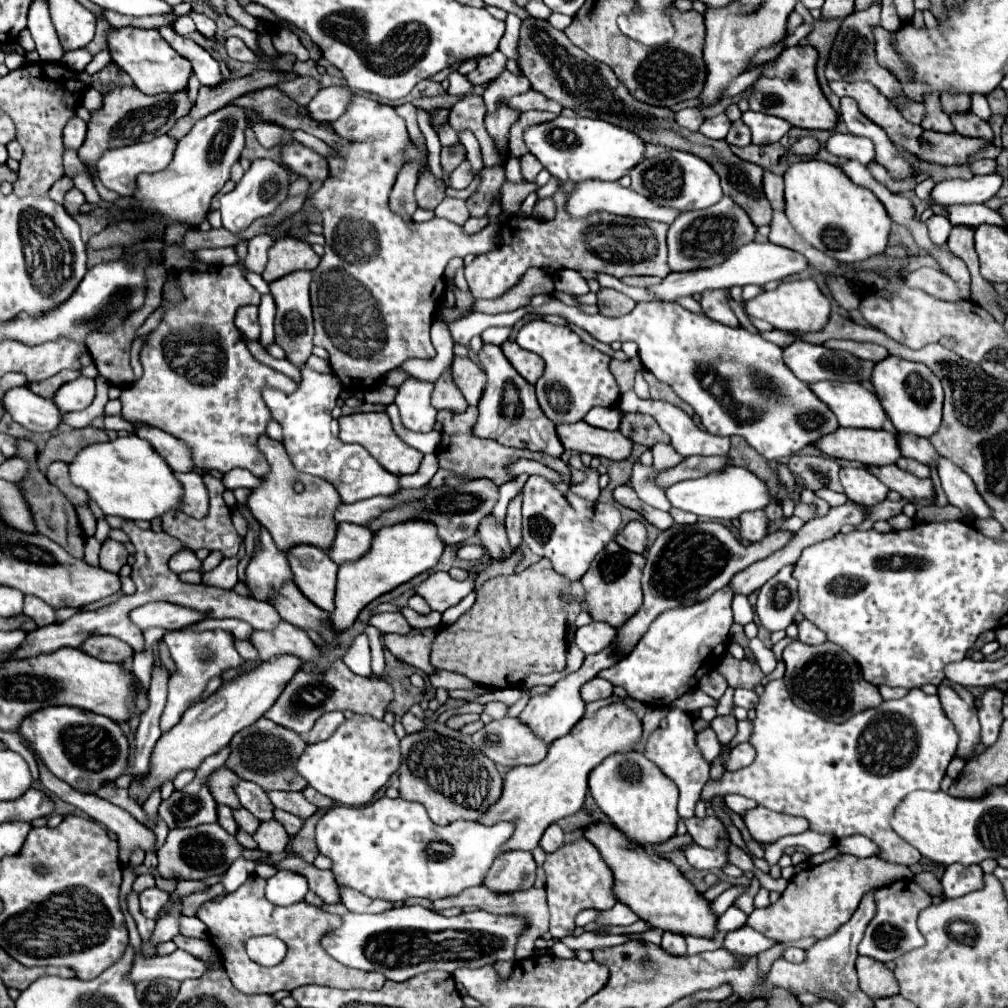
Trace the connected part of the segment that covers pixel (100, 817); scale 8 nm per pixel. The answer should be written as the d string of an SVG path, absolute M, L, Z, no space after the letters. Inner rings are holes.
M39 762L39 772L41 772L41 782L43 782L43 786L45 786L49 792L53 792L55 796L59 796L63 802L69 802L69 804L73 804L75 808L83 810L85 814L89 814L89 818L93 818L95 822L103 824L107 830L111 830L111 832L115 832L115 834L119 836L119 848L121 848L119 858L121 858L121 864L127 864L127 862L129 862L129 854L131 854L133 848L143 848L145 852L153 852L153 846L155 846L155 836L153 836L153 832L151 832L147 826L143 826L141 822L137 822L129 812L121 810L119 806L115 806L115 804L111 804L111 802L107 802L107 800L95 796L95 794L83 794L83 792L79 792L79 790L73 790L69 784L65 784L63 780L59 780L59 778L53 776L51 772L47 772L47 768L45 768L41 762Z

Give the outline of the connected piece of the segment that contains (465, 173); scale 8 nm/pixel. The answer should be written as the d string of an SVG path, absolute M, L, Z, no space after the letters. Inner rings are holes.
M465 160L465 162L461 162L461 164L455 168L455 172L449 176L449 186L455 188L455 190L463 190L463 188L467 188L467 186L471 184L471 180L473 180L473 176L471 176L471 166L469 166L467 160Z

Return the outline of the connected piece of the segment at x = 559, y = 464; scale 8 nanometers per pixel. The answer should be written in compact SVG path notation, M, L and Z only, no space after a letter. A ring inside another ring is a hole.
M467 408L467 412L463 414L453 414L453 412L447 412L447 410L441 410L437 412L437 422L441 422L443 430L441 430L441 446L437 446L437 458L439 458L439 468L443 470L449 470L457 476L467 476L469 480L477 480L477 478L489 478L491 482L495 482L497 486L503 486L511 480L515 480L509 472L507 472L507 466L513 464L515 460L521 460L521 458L527 458L527 460L537 460L545 466L549 466L551 470L559 472L563 476L565 482L571 480L571 466L565 464L561 458L555 460L553 456L547 456L543 452L529 452L529 450L519 450L519 448L507 448L507 446L501 446L499 442L495 440L483 440L483 438L477 438L473 434L473 426L477 422L477 408Z

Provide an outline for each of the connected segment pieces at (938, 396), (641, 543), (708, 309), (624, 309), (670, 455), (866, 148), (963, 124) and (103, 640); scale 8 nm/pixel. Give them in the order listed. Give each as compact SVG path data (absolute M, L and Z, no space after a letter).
M889 354L875 364L871 384L875 388L875 396L879 398L887 416L893 420L899 434L915 434L929 438L937 432L943 410L943 388L941 380L925 364L909 362Z
M629 522L615 538L615 542L623 548L627 548L629 552L637 552L643 554L647 548L647 530L641 522Z
M707 290L701 294L701 308L703 312L711 318L711 320L717 320L725 326L739 326L731 306L729 306L729 300L727 300L727 294L729 290Z
M601 288L597 294L597 306L599 312L603 316L609 318L617 318L617 316L625 316L635 308L635 300L631 300L629 296L617 292L617 290L609 290L609 288Z
M655 444L651 448L651 452L653 452L653 474L651 476L657 476L659 472L663 472L667 468L673 468L675 464L685 460L669 444Z
M833 134L827 148L839 158L855 158L861 164L875 160L875 146L869 138L859 138L853 134Z
M967 112L967 116L951 116L951 122L955 130L961 136L967 138L985 138L989 144L993 144L993 130L987 122L977 118L973 112Z
M89 636L81 644L81 650L103 662L121 662L133 654L127 642L113 638L113 636Z

